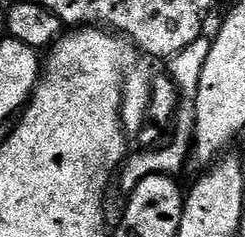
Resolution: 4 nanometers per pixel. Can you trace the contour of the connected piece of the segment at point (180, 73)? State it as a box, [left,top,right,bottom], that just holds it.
[120,37,210,193]

